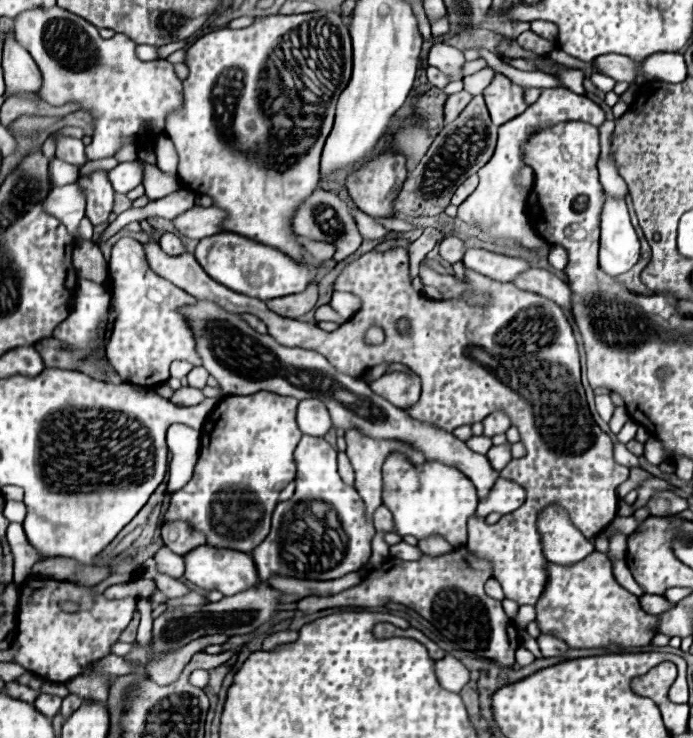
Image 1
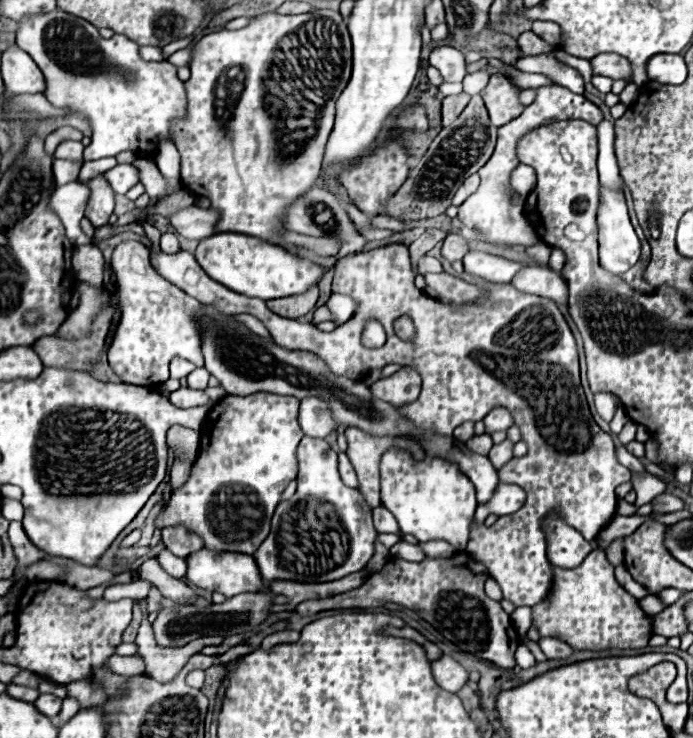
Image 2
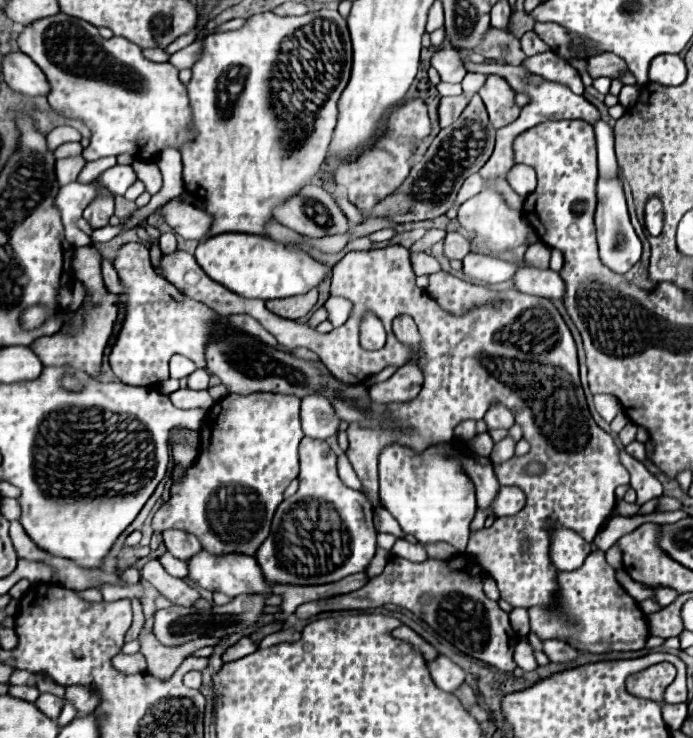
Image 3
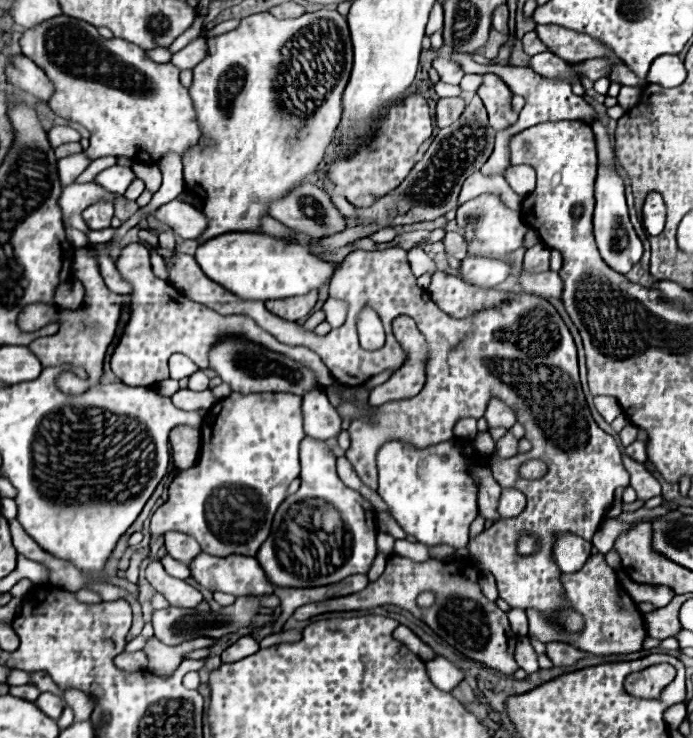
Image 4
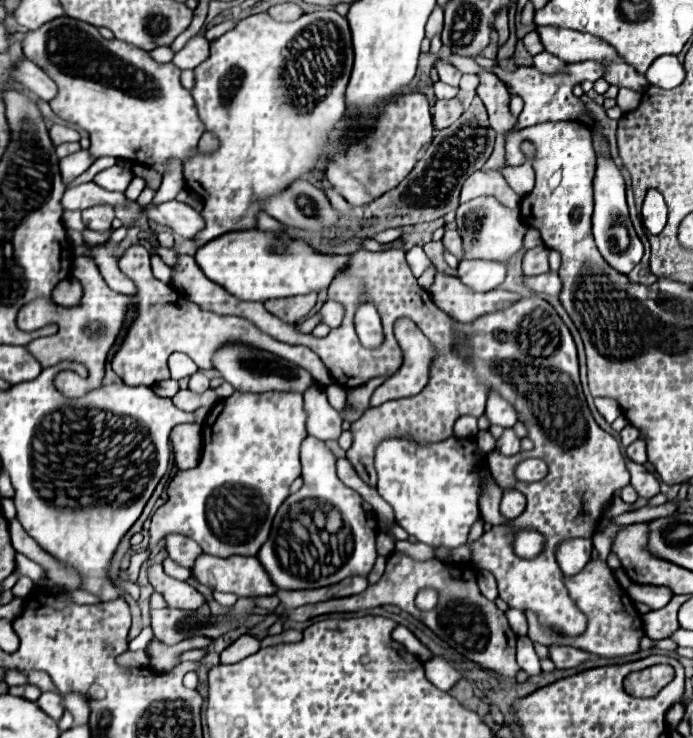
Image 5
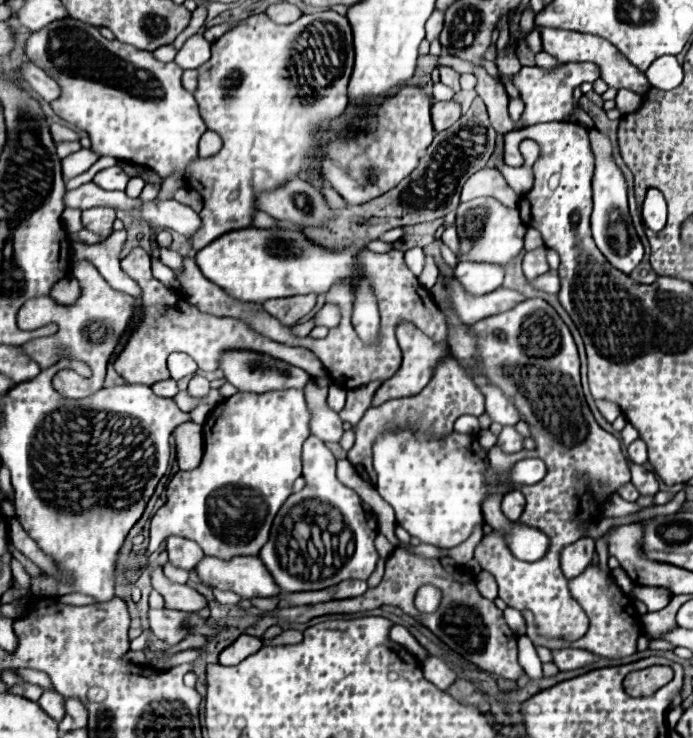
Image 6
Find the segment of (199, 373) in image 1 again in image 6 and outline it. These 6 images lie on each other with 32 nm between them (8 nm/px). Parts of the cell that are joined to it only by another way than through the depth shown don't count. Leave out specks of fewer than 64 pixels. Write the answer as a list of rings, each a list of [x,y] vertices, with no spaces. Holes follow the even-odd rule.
[[[194,376],[190,380],[190,386],[188,386],[188,394],[202,400],[206,394],[210,392],[210,382],[204,378],[204,376]]]

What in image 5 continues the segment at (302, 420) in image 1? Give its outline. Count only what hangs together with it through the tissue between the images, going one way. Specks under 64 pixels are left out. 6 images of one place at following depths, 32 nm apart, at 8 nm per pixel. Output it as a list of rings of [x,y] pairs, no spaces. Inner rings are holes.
[[[314,384],[304,392],[304,408],[308,412],[308,434],[318,440],[338,440],[342,434],[340,412],[330,408],[326,400],[326,386]]]

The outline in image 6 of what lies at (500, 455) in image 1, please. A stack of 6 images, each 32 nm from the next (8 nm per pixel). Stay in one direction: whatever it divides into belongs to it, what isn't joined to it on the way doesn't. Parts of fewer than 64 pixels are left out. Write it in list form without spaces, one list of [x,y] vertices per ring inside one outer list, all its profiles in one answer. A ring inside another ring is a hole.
[[[516,426],[510,428],[502,428],[502,432],[498,434],[498,444],[506,450],[506,452],[520,452],[524,448],[524,436],[520,436],[516,432]]]

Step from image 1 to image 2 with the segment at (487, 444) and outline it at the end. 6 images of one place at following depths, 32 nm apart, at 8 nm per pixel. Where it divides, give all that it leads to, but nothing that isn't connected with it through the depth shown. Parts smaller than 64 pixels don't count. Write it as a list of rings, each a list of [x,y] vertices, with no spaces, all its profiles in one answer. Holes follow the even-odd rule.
[[[486,434],[474,436],[474,438],[470,438],[470,440],[466,442],[466,446],[468,446],[472,452],[476,452],[476,454],[488,456],[488,452],[490,452],[490,448],[492,448],[492,438],[486,436]]]

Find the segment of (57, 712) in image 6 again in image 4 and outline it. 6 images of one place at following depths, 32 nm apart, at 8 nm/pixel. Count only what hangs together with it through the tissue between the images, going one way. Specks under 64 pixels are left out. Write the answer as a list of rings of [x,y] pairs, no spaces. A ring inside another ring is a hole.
[[[42,692],[40,698],[36,700],[36,706],[50,718],[58,720],[62,710],[64,710],[64,700],[62,696],[56,696],[56,694],[50,694],[50,692]]]

